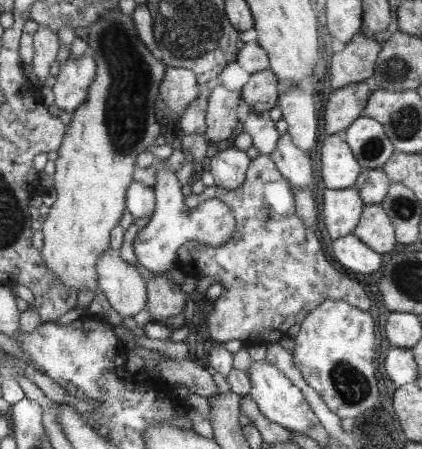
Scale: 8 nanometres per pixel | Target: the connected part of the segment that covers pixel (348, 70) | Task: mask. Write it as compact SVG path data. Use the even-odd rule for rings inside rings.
M359 33L345 48L333 53L330 64L332 90L362 82L376 72L379 52L382 50L376 38L367 38Z

